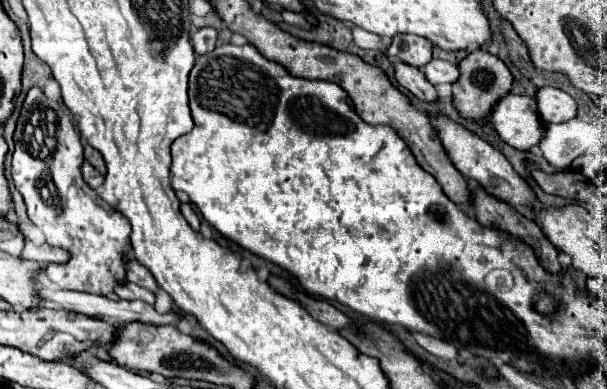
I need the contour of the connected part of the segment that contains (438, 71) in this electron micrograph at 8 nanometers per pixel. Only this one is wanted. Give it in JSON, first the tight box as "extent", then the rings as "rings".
{"extent":[423,59,459,85],"rings":[[[433,59],[431,63],[427,63],[423,71],[425,71],[425,77],[429,79],[429,83],[433,83],[433,85],[455,83],[459,79],[457,65],[449,63],[449,61],[441,61],[441,59]]]}

